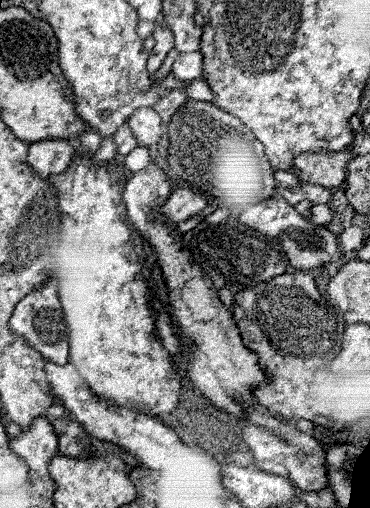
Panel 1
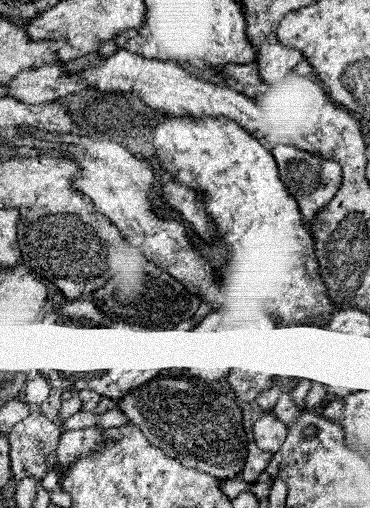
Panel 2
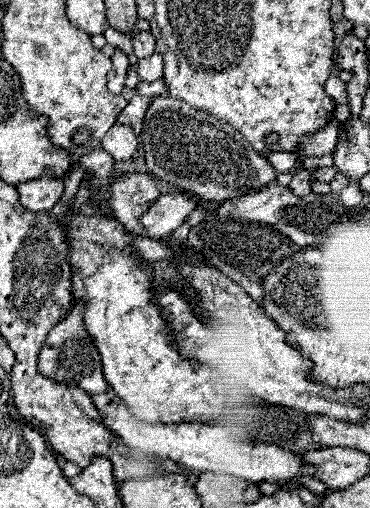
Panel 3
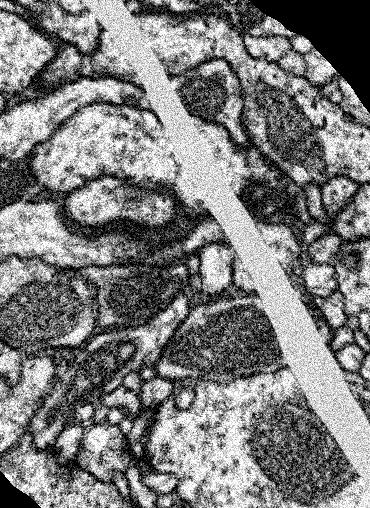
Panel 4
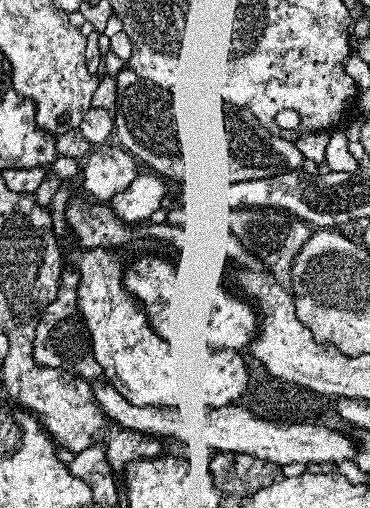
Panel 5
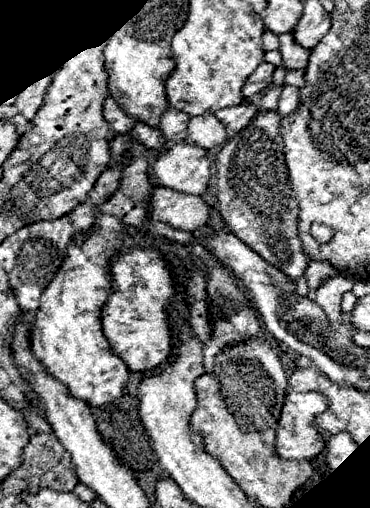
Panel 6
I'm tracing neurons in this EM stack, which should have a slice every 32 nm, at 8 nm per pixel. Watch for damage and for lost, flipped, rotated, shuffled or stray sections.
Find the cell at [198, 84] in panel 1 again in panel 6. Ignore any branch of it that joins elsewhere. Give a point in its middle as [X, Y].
[269, 100]

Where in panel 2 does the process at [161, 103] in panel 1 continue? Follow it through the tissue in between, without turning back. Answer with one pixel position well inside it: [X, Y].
[256, 459]

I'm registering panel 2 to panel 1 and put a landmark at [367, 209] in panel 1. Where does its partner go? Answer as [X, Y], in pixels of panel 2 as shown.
[32, 424]

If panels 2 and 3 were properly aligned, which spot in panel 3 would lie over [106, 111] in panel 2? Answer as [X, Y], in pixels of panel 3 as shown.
[268, 426]

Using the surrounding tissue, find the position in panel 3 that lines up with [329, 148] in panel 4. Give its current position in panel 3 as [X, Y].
[14, 234]

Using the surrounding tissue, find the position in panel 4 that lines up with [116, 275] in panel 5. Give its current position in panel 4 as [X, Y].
[184, 191]

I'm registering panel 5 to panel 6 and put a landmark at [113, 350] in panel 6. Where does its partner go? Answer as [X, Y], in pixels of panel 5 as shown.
[217, 350]

